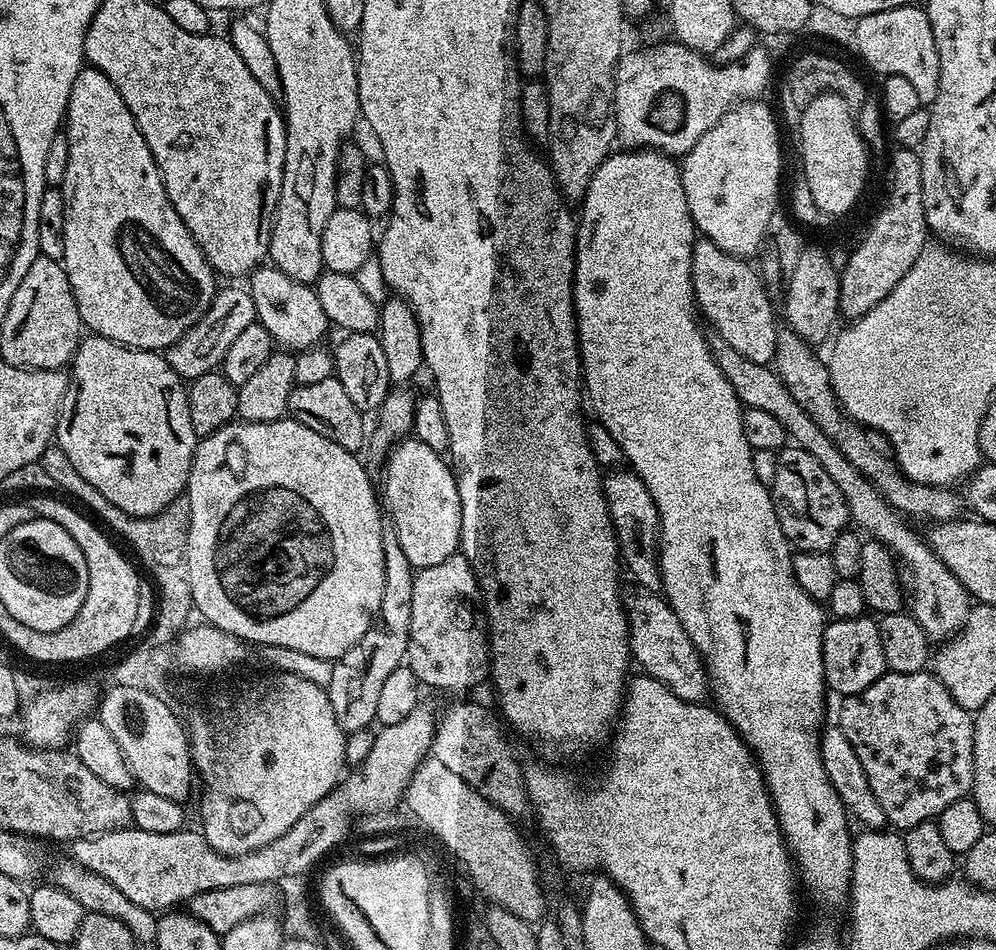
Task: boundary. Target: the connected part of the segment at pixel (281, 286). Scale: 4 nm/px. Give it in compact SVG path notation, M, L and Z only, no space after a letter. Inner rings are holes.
M261 266L253 270L246 280L247 292L252 295L256 319L270 334L273 345L293 354L315 348L330 331L326 310L318 302L318 294L311 284L299 284L282 270Z

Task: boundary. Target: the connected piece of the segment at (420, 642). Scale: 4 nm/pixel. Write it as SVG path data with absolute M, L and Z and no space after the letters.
M463 554L446 558L438 566L426 566L416 572L414 594L410 609L410 642L406 666L414 670L421 685L445 688L448 692L464 692L476 688L490 676L490 645L486 627L486 613L482 607L480 584L474 570Z

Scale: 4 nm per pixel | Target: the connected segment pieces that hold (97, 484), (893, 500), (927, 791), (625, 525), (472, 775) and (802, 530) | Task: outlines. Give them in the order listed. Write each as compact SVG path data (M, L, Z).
M95 334L85 335L76 348L76 355L72 357L68 389L62 398L54 440L62 450L62 454L66 454L66 458L70 458L70 466L74 466L74 470L78 470L78 474L82 474L82 478L86 478L86 482L90 482L90 486L94 486L94 490L98 490L98 494L102 494L102 498L106 498L106 502L114 502L114 506L118 506L118 510L126 510L126 514L131 516L153 516L166 506L170 506L170 502L174 502L174 498L185 495L188 487L188 475L192 469L192 459L198 443L196 431L190 422L190 406L188 405L188 390L185 381L171 369L165 357L160 352L127 348L124 344L116 344L105 336Z
M780 330L776 334L776 359L774 371L780 381L794 394L794 402L818 422L818 426L846 454L853 466L868 479L877 490L884 495L886 502L905 517L916 520L928 520L932 524L941 524L947 520L959 520L965 511L966 504L951 487L935 488L929 484L919 484L908 479L904 471L896 463L892 455L892 444L880 432L857 424L855 420L846 418L841 408L834 386L830 382L827 363L815 356L813 345L807 344L798 334L790 330Z
M885 671L878 682L866 686L866 690L858 694L843 697L839 703L838 727L846 738L850 738L850 746L854 746L854 754L858 754L862 770L866 770L870 790L874 790L874 798L878 798L893 829L907 830L918 826L918 822L936 820L950 802L958 802L971 793L974 782L974 716L950 698L950 690L946 690L931 671L914 674Z
M612 470L603 477L604 497L610 514L610 522L616 531L616 541L620 547L620 559L623 567L637 580L645 592L659 593L660 582L660 515L646 482L637 478L631 470Z
M452 704L444 713L439 713L432 739L431 759L442 762L442 766L458 774L462 782L469 784L483 800L505 812L508 817L517 818L527 812L529 815L528 787L524 785L525 769L520 768L512 754L512 748L500 729L501 721L493 712L487 712L480 704Z
M785 446L776 453L774 482L770 491L774 514L778 514L778 526L782 526L782 534L786 534L788 543L796 552L830 552L838 536L849 527L848 507L846 498L842 498L842 490L834 486L818 458L806 454L806 450Z

